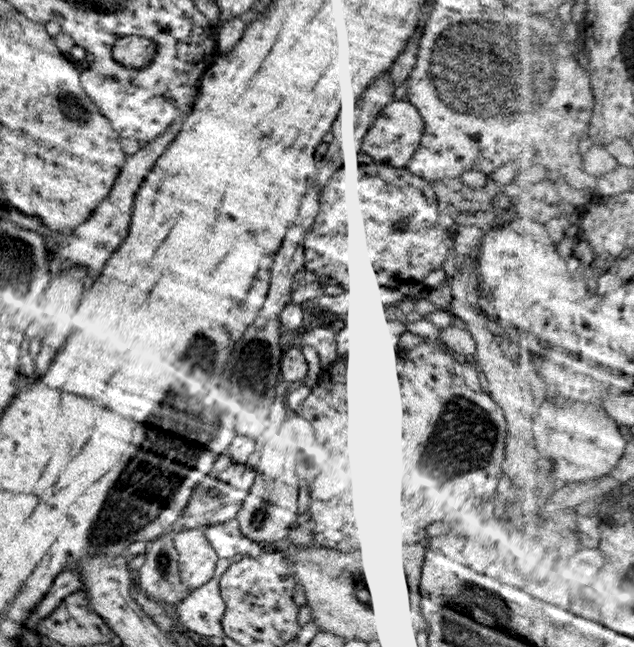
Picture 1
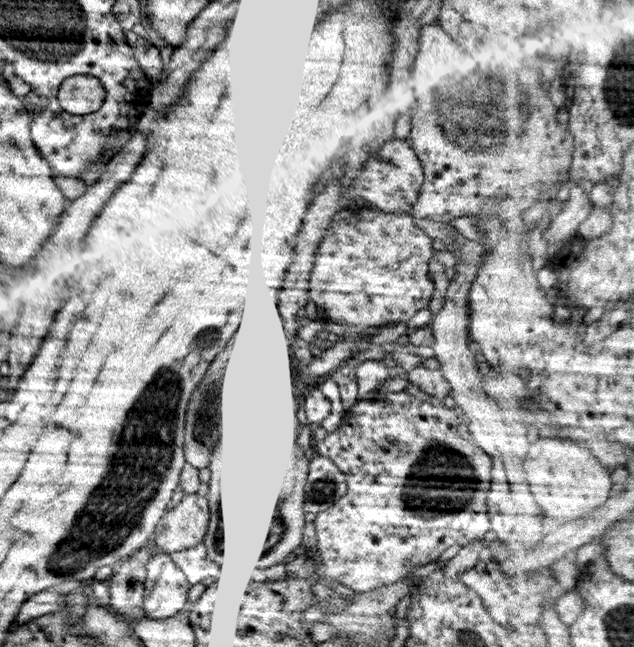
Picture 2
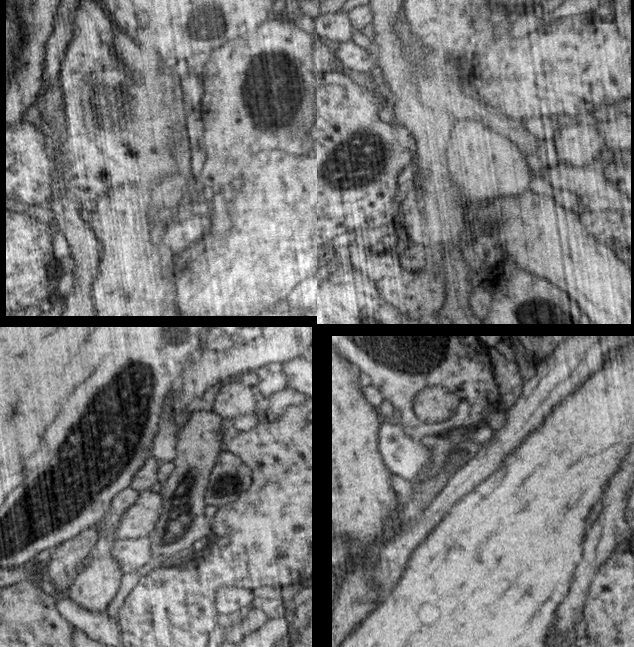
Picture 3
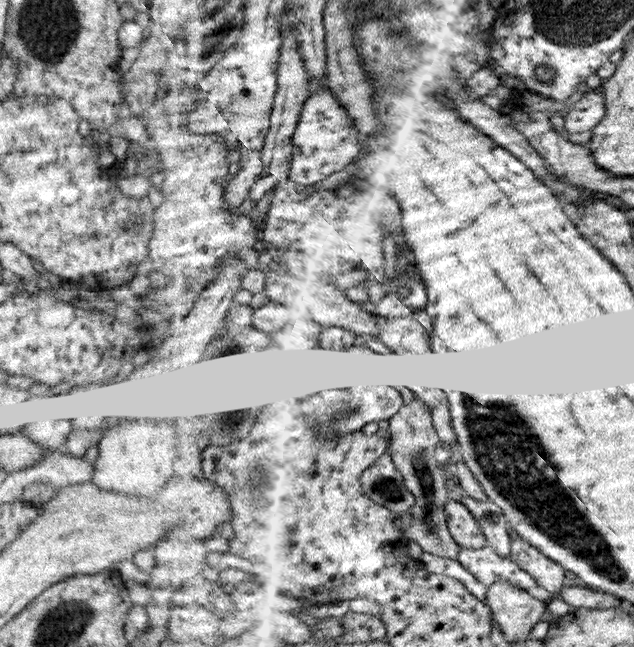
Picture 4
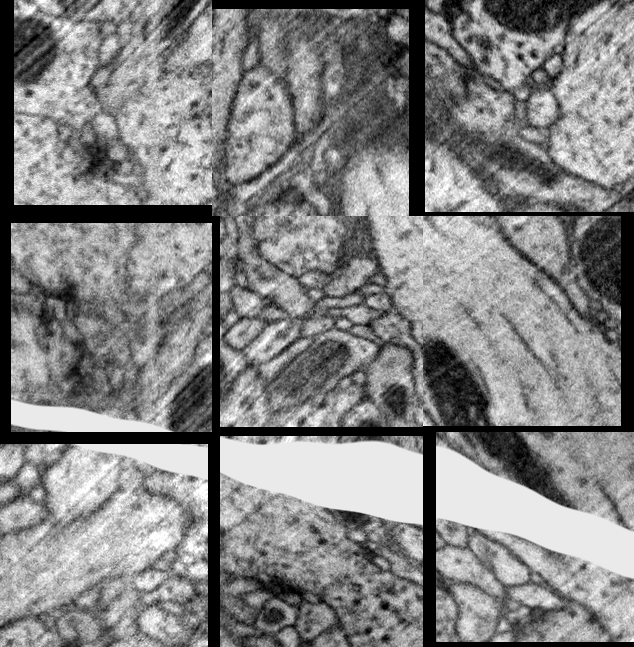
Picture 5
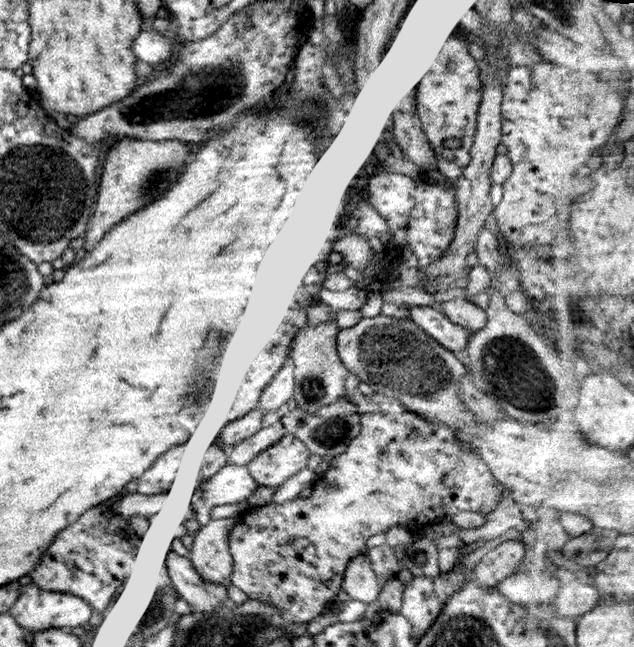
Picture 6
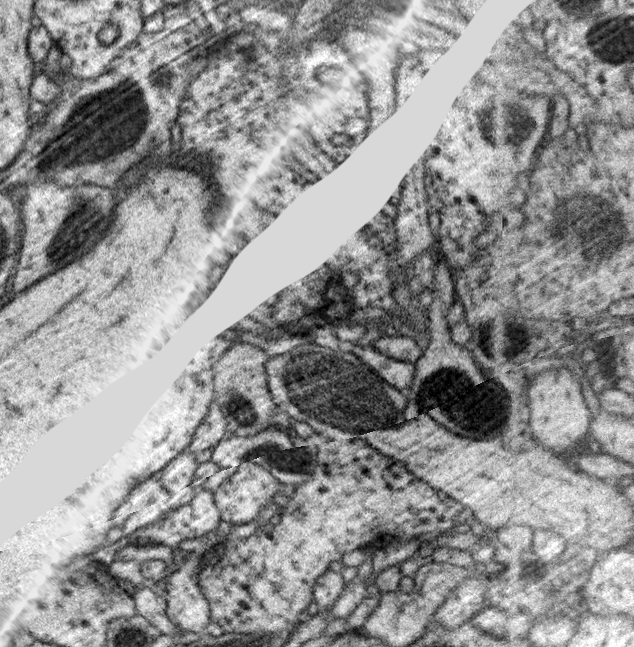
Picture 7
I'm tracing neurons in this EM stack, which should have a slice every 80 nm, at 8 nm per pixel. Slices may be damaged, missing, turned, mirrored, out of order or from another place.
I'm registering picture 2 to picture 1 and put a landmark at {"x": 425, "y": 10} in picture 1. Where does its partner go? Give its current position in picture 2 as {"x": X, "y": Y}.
{"x": 404, "y": 67}

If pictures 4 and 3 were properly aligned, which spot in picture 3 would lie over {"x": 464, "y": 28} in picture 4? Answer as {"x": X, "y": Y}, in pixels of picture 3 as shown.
{"x": 514, "y": 366}

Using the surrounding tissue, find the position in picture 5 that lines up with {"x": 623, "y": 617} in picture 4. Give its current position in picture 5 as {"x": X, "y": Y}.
{"x": 585, "y": 619}

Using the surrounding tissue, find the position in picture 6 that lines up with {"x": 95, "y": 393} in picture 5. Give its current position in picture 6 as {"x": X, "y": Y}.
{"x": 621, "y": 371}

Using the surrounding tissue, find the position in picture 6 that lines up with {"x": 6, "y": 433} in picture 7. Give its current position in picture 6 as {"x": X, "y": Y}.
{"x": 97, "y": 397}

